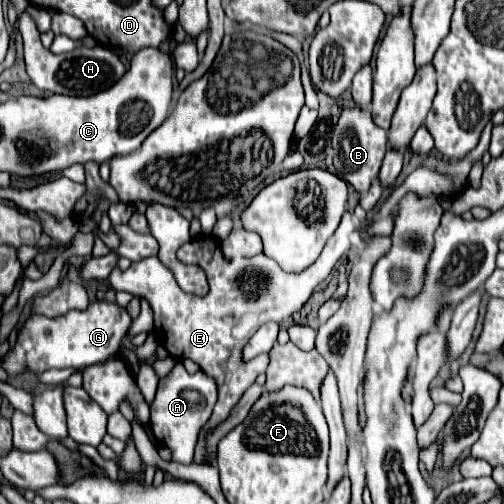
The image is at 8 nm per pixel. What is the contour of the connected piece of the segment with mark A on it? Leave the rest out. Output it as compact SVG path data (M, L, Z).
M177 361L175 367L171 369L171 373L159 381L157 395L155 395L153 403L149 405L149 409L151 409L149 427L151 427L157 443L165 445L173 451L173 461L185 463L185 465L189 465L193 461L197 433L203 427L203 423L211 417L215 401L217 401L217 385L213 383L213 379L207 377L203 371L189 375L181 361Z

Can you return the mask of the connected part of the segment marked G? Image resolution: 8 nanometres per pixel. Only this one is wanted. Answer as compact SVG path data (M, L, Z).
M95 301L85 311L69 311L59 319L33 315L19 331L15 349L3 357L3 367L9 375L23 371L23 365L33 373L43 373L47 369L65 369L65 367L85 369L115 355L131 323L133 319L127 313L127 309L109 301Z

